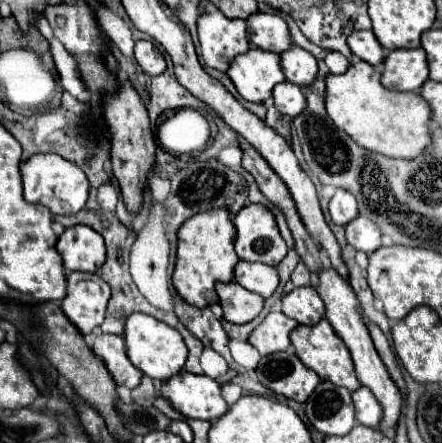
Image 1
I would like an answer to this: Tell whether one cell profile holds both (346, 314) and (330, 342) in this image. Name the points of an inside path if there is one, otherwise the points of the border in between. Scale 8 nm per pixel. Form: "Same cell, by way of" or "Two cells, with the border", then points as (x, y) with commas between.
Two cells, with the border (325, 317), (348, 347), (361, 387)

